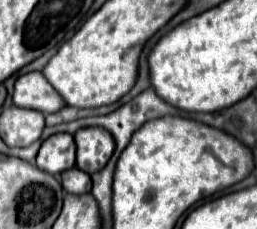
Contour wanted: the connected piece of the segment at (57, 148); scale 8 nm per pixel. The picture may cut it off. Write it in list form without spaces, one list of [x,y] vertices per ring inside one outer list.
[[[56,133],[48,137],[36,157],[36,165],[46,173],[62,173],[76,165],[76,145],[70,133]]]

